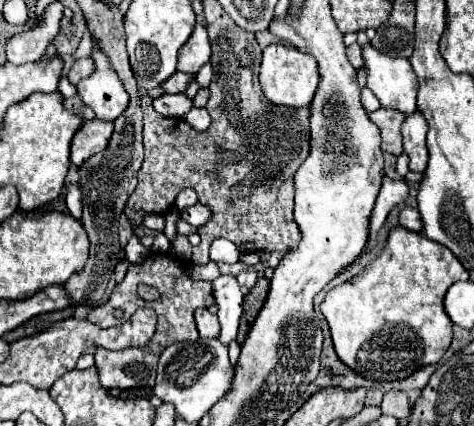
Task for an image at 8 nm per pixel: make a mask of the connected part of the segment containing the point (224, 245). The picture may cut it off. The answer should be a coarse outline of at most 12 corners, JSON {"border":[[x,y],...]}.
{"border":[[227,239],[211,243],[209,257],[215,263],[237,263],[239,251]]}

